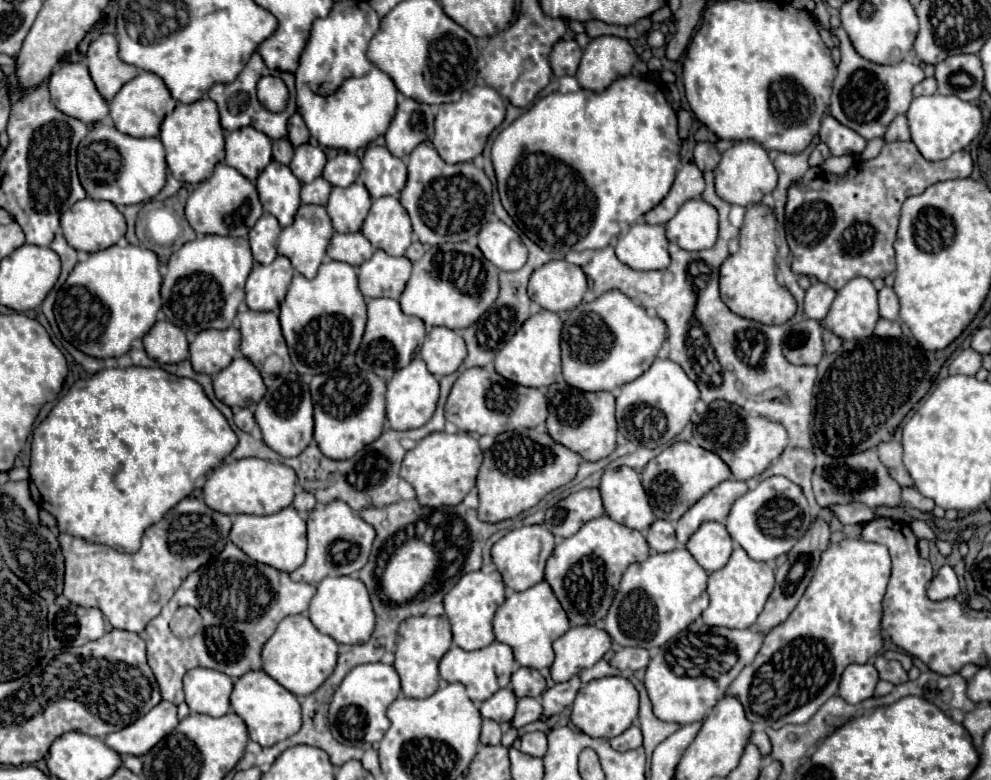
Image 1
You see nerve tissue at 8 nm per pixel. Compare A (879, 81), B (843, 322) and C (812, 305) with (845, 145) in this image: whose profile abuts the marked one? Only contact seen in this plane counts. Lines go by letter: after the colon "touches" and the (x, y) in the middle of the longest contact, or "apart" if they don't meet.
A: touches (848, 127)
B: apart
C: apart

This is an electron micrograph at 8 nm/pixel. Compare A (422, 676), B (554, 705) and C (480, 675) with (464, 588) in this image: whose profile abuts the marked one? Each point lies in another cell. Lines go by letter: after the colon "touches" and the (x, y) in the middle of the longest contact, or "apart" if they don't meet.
A: touches (450, 626)
B: apart
C: touches (474, 649)

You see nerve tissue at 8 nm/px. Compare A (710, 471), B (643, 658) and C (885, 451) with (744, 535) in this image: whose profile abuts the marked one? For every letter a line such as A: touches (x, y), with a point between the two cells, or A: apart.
A: apart
B: apart
C: apart

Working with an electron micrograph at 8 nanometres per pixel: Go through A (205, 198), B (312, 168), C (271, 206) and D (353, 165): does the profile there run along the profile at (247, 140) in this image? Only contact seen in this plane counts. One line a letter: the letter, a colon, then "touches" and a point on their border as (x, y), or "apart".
A: touches (239, 172)
B: apart
C: touches (263, 170)
D: apart

